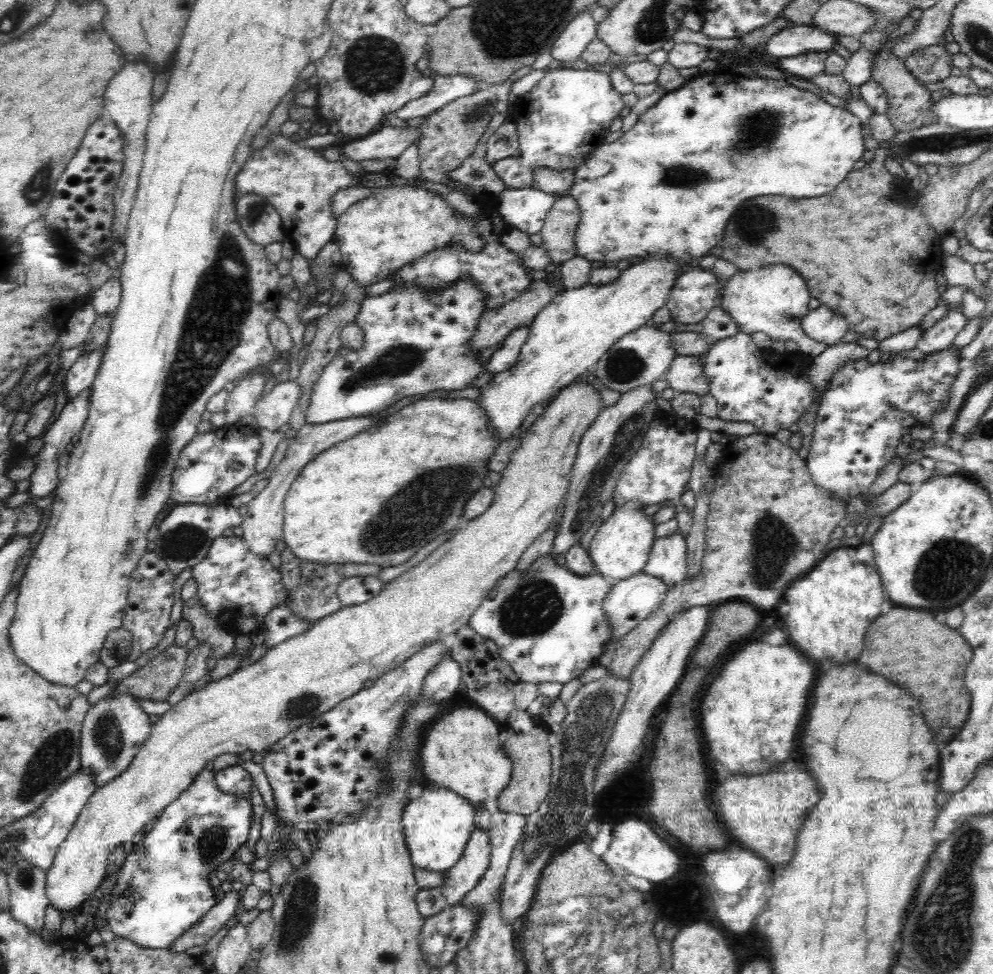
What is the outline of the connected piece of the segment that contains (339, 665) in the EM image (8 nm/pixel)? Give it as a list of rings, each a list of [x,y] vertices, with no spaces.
[[[588,373],[582,374],[568,386],[560,388],[544,406],[536,421],[520,434],[519,446],[512,452],[506,468],[500,472],[498,486],[492,488],[494,498],[491,505],[480,516],[460,524],[456,533],[444,540],[422,562],[384,584],[382,592],[368,602],[341,607],[338,612],[318,619],[304,632],[268,649],[256,662],[220,680],[210,681],[160,715],[151,725],[148,738],[130,766],[93,792],[69,835],[58,846],[52,866],[47,870],[46,894],[49,903],[60,913],[76,912],[78,906],[101,885],[109,854],[124,842],[131,841],[148,822],[154,822],[166,806],[194,782],[210,760],[214,761],[222,754],[238,757],[264,754],[299,726],[318,718],[364,689],[364,682],[376,680],[398,668],[411,656],[435,642],[451,640],[459,628],[468,624],[472,613],[484,602],[486,595],[502,577],[514,570],[524,550],[551,527],[554,516],[558,514],[558,505],[567,494],[571,470],[582,438],[602,410],[601,392],[594,387],[594,380],[588,381],[587,377]]]

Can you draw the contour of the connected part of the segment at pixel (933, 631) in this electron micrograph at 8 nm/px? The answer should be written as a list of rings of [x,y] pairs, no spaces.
[[[892,608],[888,614],[878,616],[870,624],[862,654],[858,658],[858,666],[882,674],[896,686],[902,686],[904,690],[914,694],[914,698],[922,704],[922,714],[934,738],[940,742],[948,742],[958,734],[960,726],[968,718],[970,694],[962,686],[962,678],[970,658],[972,658],[972,650],[968,648],[966,642],[962,644],[960,634],[954,632],[952,628],[940,624],[936,618],[920,610]]]

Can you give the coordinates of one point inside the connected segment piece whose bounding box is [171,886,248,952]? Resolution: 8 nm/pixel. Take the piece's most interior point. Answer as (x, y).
(210, 924)

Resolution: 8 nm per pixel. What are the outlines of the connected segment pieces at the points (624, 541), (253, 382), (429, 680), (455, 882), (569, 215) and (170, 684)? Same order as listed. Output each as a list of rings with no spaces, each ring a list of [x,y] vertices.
[[[634,503],[619,506],[603,523],[593,536],[587,554],[592,561],[594,572],[600,573],[604,579],[616,582],[627,579],[641,572],[648,561],[652,542],[654,542],[653,517],[646,516],[642,507],[634,507]]]
[[[254,372],[236,382],[235,388],[229,394],[226,406],[224,406],[224,416],[227,426],[234,426],[246,415],[251,415],[255,407],[258,395],[264,388],[267,378],[262,372]]]
[[[451,658],[442,659],[422,680],[420,696],[427,702],[449,702],[461,690],[462,673],[458,663]]]
[[[474,826],[462,856],[449,869],[445,883],[440,886],[449,905],[458,905],[464,894],[474,888],[478,878],[482,878],[488,868],[490,852],[489,832]]]
[[[569,193],[556,199],[548,211],[539,233],[552,263],[560,266],[575,256],[574,230],[580,218],[578,201]]]
[[[174,642],[166,646],[143,667],[119,681],[104,700],[130,694],[135,699],[164,701],[182,678],[189,655],[185,645]]]

